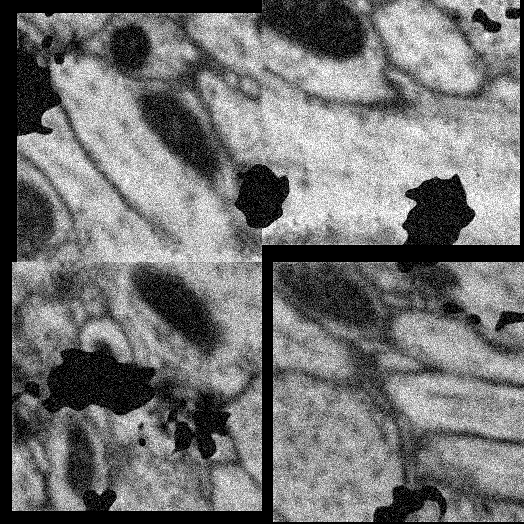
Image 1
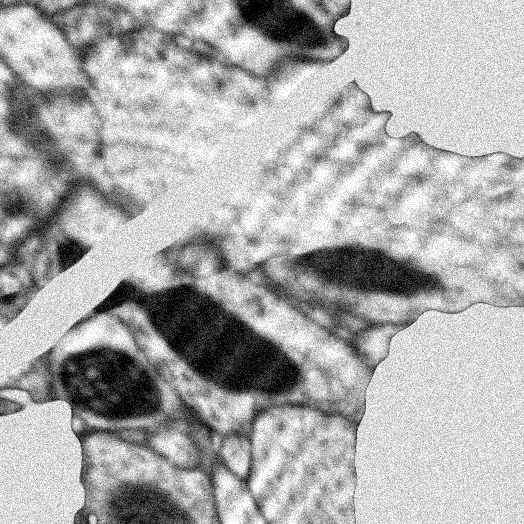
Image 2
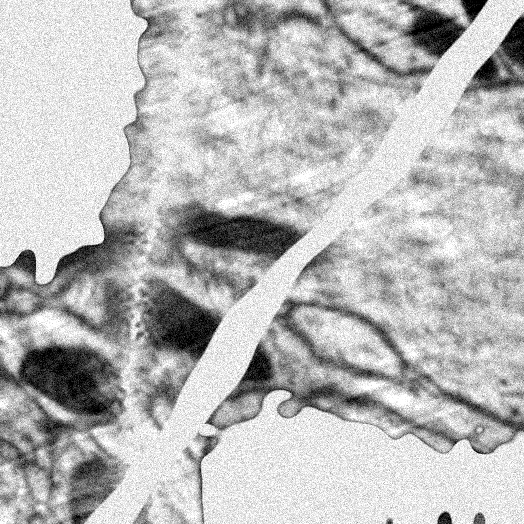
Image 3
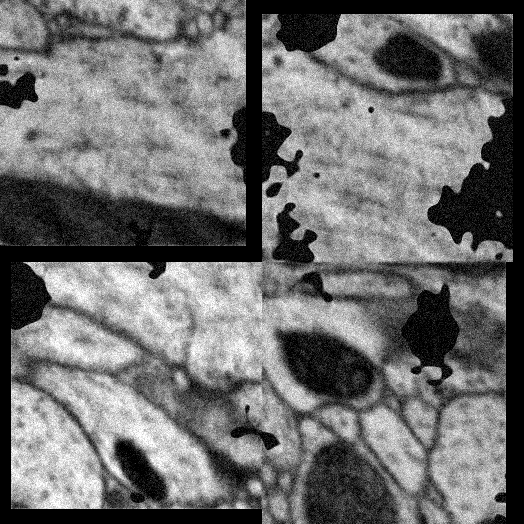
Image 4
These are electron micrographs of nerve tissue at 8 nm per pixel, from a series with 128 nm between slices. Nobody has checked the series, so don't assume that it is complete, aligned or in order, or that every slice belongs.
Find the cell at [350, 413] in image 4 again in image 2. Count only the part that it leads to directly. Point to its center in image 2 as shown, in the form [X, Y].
[179, 448]

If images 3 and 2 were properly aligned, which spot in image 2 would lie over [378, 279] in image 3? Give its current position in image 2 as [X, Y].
[411, 283]

